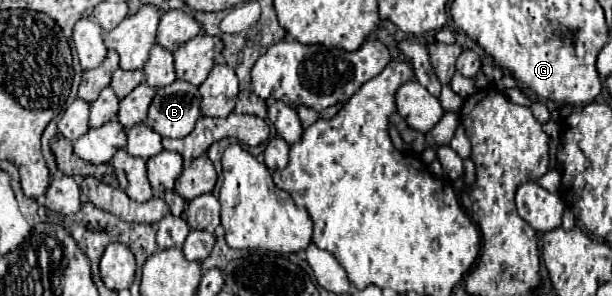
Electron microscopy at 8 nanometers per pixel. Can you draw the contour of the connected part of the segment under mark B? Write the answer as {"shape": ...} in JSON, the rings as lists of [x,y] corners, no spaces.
{"shape":[[[176,79],[172,85],[158,89],[144,123],[162,137],[186,137],[202,113],[200,103],[198,87]]]}

